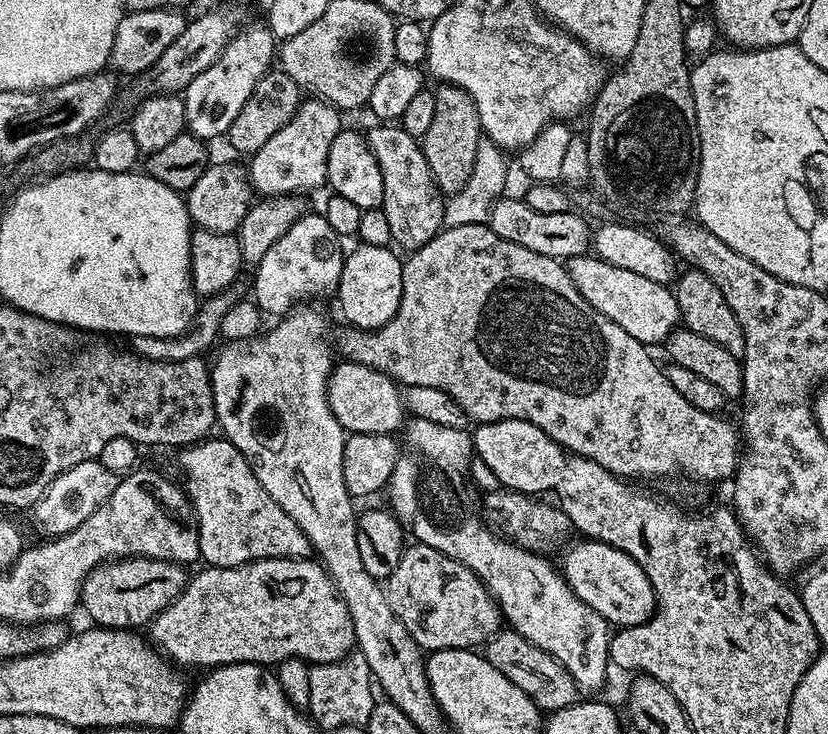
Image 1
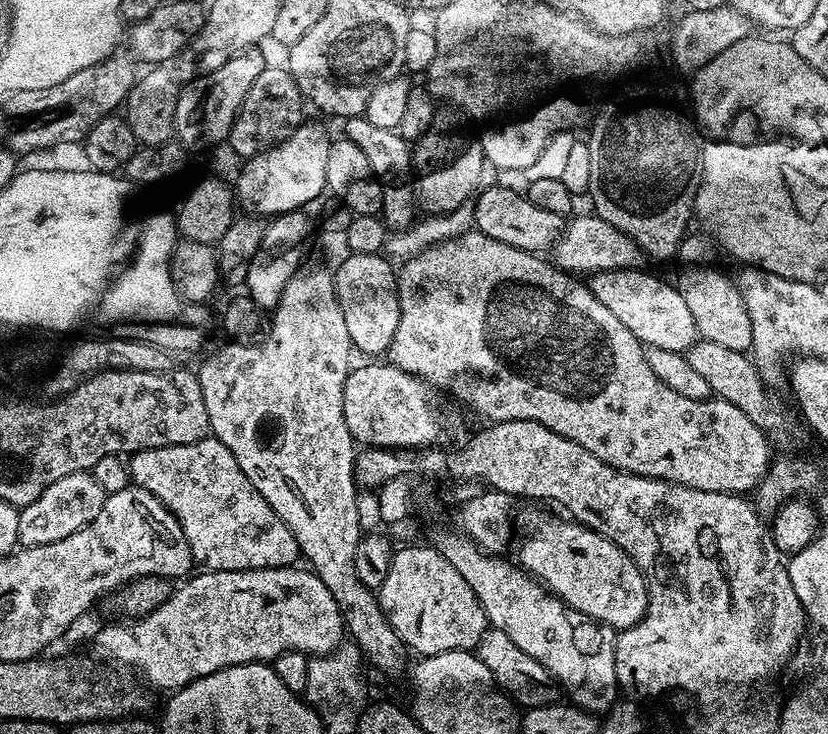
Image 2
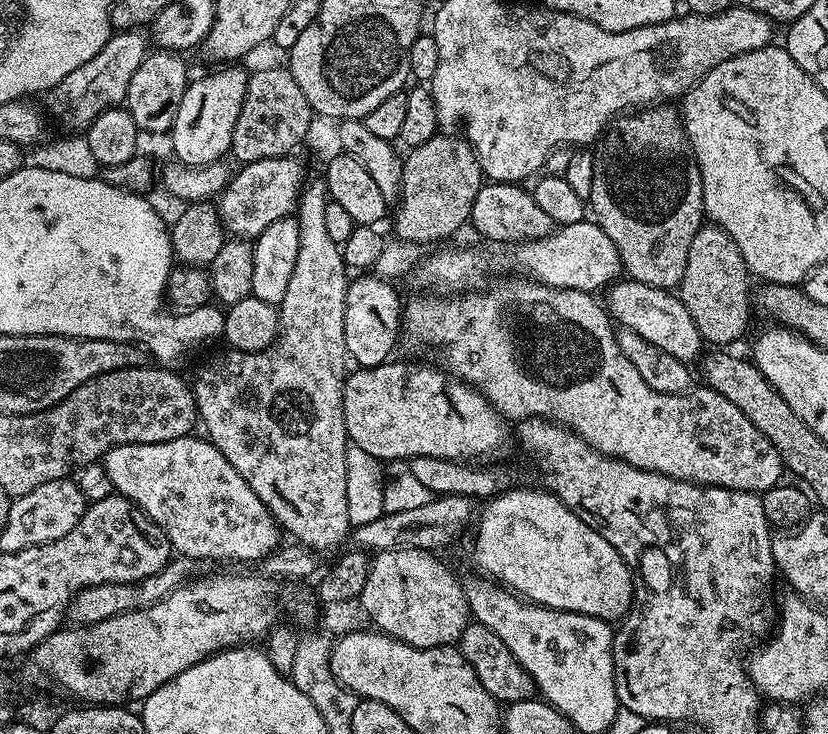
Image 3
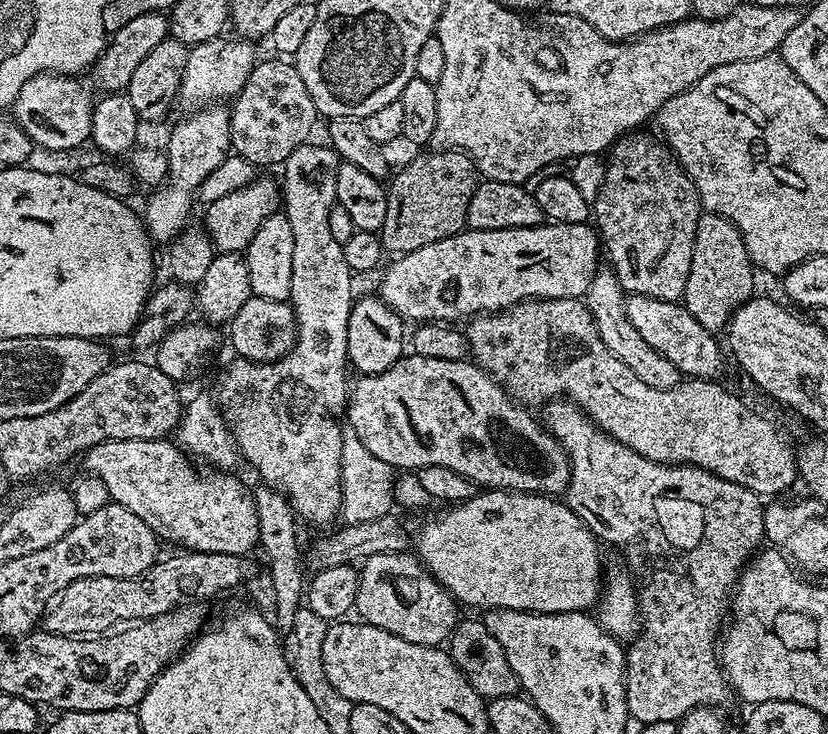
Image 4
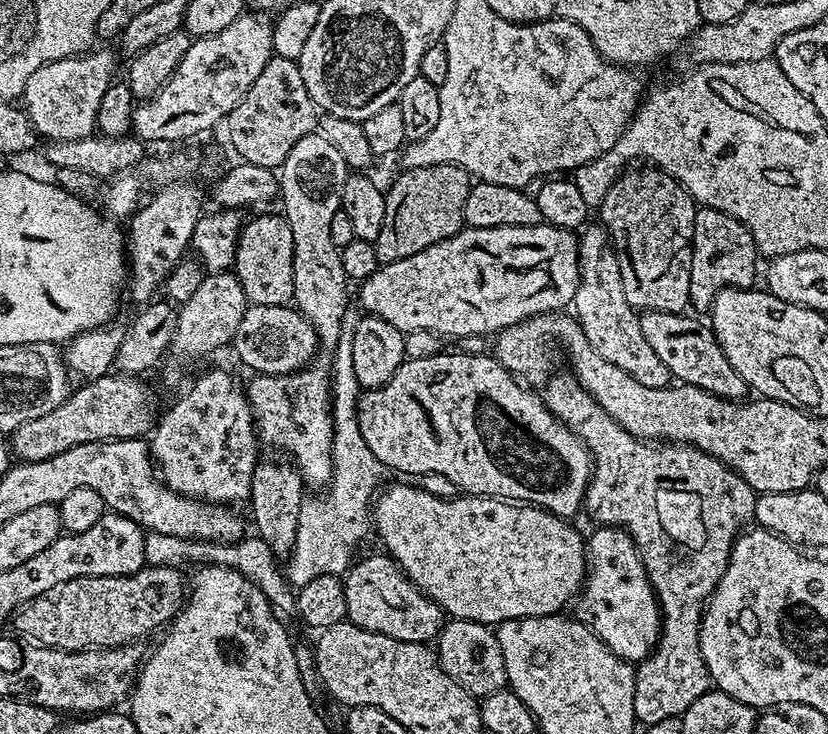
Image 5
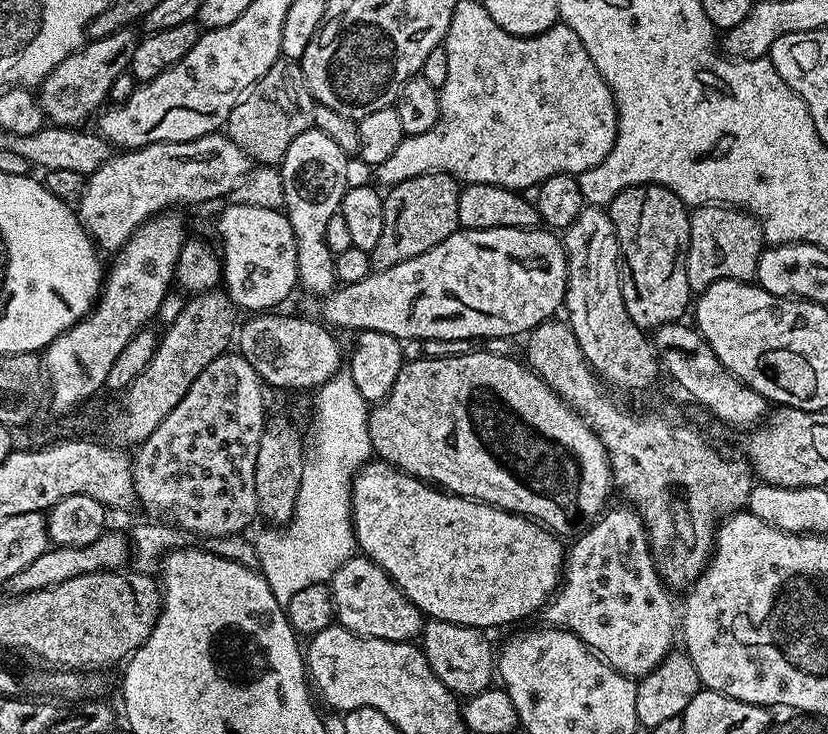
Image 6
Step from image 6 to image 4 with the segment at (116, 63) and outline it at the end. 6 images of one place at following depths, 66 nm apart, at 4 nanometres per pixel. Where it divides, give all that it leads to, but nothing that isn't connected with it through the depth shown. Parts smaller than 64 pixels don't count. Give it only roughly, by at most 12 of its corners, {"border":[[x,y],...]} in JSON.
{"border":[[40,72],[10,115],[37,149],[90,140],[93,89]]}

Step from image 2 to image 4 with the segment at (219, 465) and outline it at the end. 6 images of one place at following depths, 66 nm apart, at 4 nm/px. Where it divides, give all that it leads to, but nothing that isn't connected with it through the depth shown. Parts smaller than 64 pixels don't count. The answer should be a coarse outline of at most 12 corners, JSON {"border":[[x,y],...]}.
{"border":[[171,439],[107,440],[87,471],[161,541],[248,556],[255,498]]}

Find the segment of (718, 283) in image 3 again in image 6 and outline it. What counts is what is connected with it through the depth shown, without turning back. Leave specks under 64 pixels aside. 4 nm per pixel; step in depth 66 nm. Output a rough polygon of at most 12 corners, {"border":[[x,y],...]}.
{"border":[[690,212],[693,293],[755,281],[766,241],[751,212]]}

